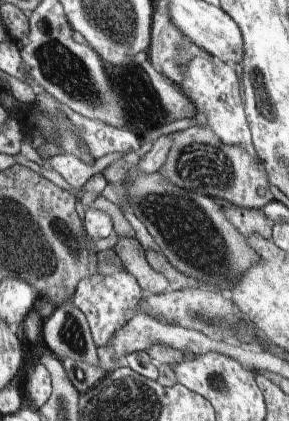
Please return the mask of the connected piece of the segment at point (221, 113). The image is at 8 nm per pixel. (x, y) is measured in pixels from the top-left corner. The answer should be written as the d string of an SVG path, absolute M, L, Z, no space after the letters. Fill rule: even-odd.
M206 54L203 57L195 56L189 64L187 75L181 86L177 86L191 101L195 104L197 113L205 113L207 115L207 126L209 126L215 135L226 146L233 144L243 144L246 150L257 159L254 145L252 144L252 135L246 118L244 110L243 89L241 85L241 79L239 77L238 67L231 63L226 63L223 66L217 67L213 64Z

